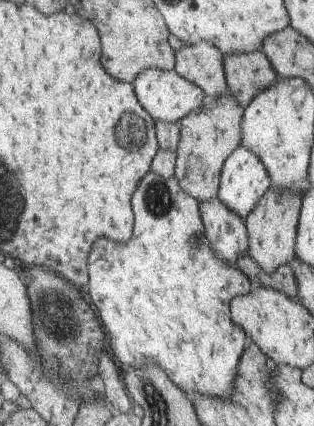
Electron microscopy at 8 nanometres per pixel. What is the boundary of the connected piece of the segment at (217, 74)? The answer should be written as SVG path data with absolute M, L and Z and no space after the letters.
M212 43L184 44L176 52L176 70L201 87L207 97L219 98L229 91L224 56Z

